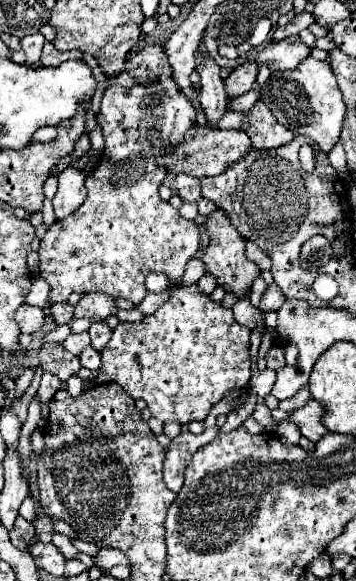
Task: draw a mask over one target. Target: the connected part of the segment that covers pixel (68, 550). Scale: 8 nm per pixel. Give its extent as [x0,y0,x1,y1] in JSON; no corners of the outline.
[51,535,77,559]

